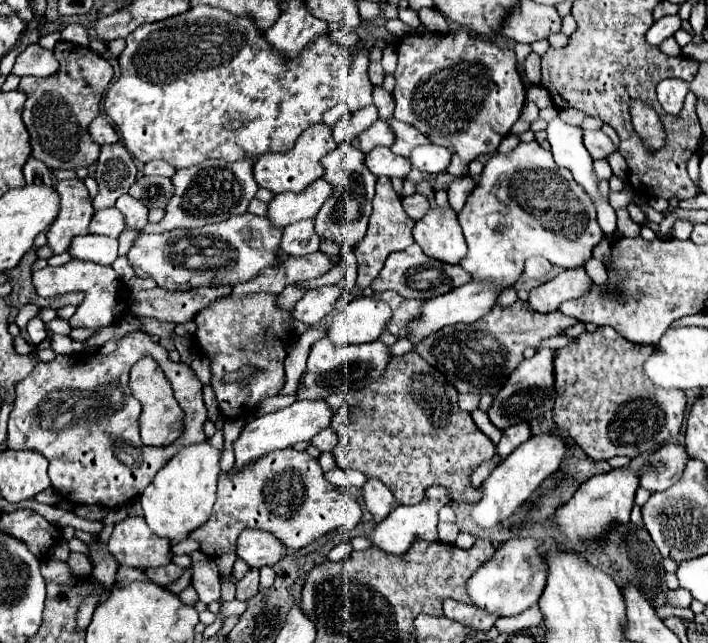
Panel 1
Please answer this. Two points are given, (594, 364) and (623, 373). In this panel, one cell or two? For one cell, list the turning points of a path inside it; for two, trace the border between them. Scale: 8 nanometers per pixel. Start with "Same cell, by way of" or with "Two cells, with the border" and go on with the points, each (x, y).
Same cell, by way of (605, 364), (612, 369)

